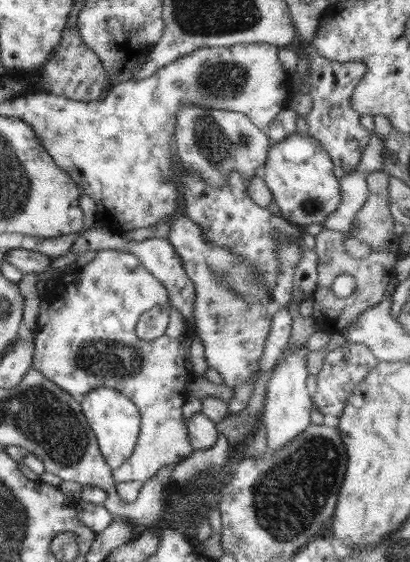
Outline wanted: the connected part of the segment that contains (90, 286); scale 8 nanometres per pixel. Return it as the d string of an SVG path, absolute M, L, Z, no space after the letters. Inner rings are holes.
M100 250L86 266L75 269L66 281L64 292L50 288L50 292L40 301L37 333L32 368L49 378L56 386L71 396L82 396L97 388L111 388L126 395L141 414L139 437L131 457L118 468L112 470L116 483L128 481L146 482L162 467L178 464L194 450L188 440L187 425L182 418L182 406L188 395L186 385L193 379L190 349L194 332L177 308L169 304L166 287L146 269L134 254L120 250ZM169 305L170 323L163 336L153 340L142 340L136 335L136 325L140 315L154 306Z

